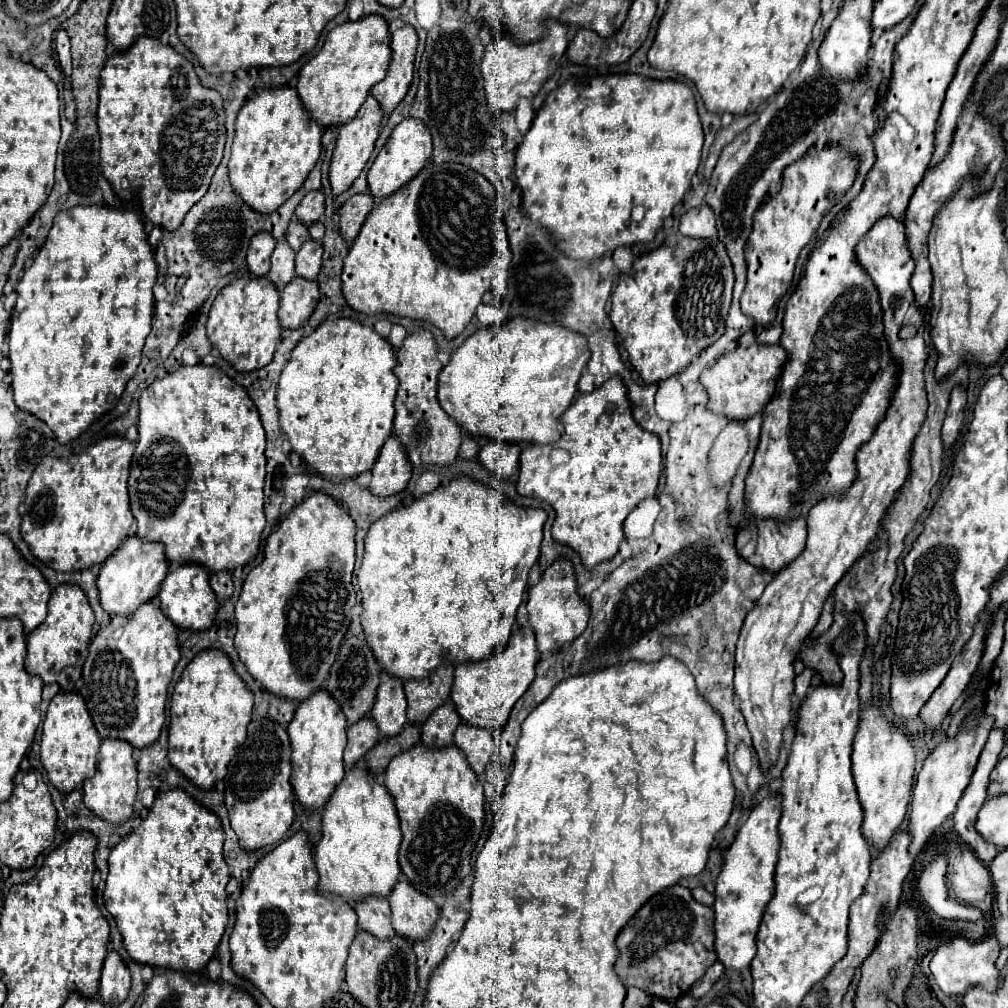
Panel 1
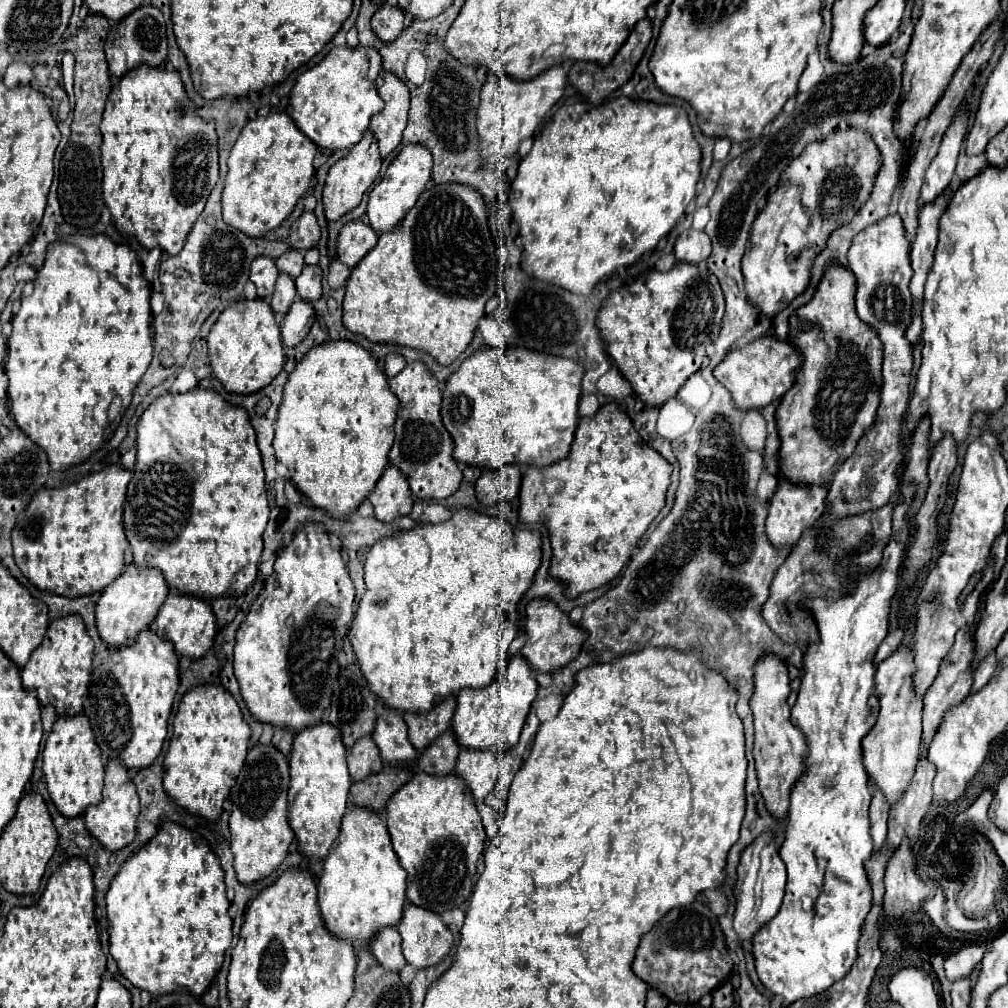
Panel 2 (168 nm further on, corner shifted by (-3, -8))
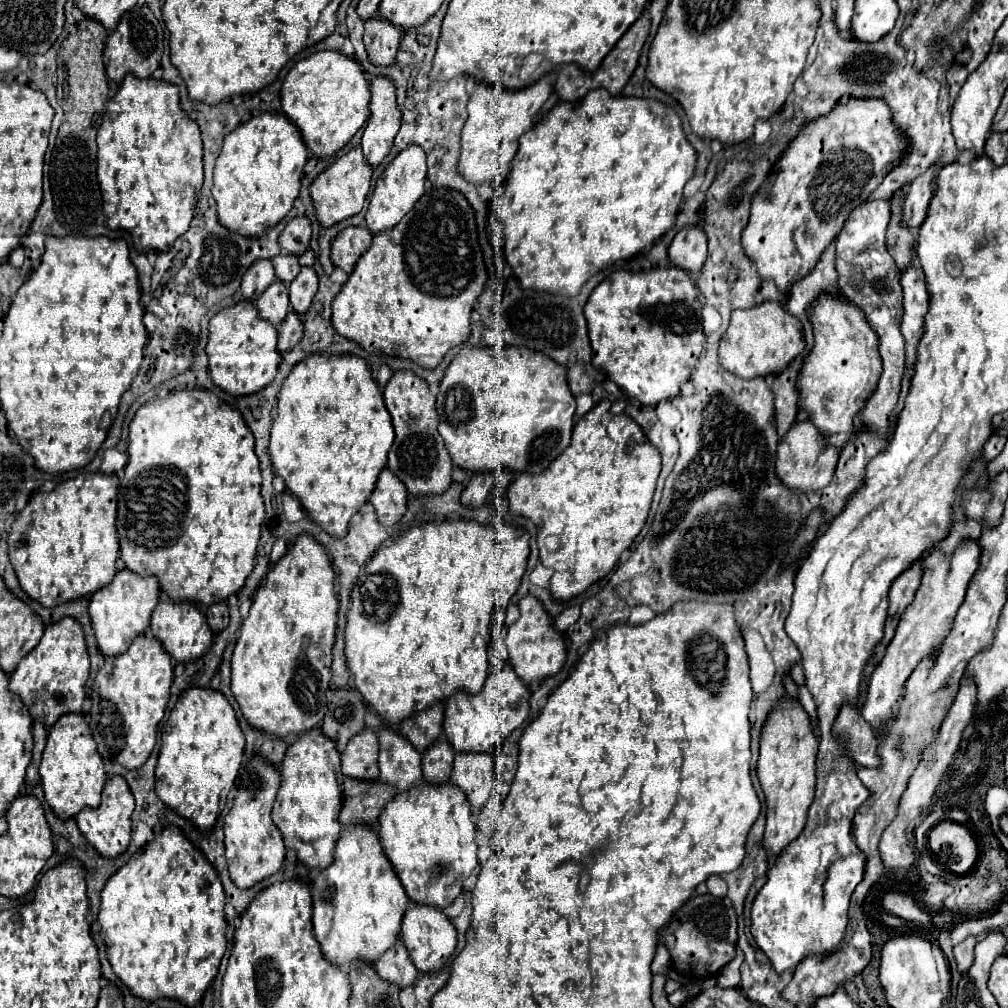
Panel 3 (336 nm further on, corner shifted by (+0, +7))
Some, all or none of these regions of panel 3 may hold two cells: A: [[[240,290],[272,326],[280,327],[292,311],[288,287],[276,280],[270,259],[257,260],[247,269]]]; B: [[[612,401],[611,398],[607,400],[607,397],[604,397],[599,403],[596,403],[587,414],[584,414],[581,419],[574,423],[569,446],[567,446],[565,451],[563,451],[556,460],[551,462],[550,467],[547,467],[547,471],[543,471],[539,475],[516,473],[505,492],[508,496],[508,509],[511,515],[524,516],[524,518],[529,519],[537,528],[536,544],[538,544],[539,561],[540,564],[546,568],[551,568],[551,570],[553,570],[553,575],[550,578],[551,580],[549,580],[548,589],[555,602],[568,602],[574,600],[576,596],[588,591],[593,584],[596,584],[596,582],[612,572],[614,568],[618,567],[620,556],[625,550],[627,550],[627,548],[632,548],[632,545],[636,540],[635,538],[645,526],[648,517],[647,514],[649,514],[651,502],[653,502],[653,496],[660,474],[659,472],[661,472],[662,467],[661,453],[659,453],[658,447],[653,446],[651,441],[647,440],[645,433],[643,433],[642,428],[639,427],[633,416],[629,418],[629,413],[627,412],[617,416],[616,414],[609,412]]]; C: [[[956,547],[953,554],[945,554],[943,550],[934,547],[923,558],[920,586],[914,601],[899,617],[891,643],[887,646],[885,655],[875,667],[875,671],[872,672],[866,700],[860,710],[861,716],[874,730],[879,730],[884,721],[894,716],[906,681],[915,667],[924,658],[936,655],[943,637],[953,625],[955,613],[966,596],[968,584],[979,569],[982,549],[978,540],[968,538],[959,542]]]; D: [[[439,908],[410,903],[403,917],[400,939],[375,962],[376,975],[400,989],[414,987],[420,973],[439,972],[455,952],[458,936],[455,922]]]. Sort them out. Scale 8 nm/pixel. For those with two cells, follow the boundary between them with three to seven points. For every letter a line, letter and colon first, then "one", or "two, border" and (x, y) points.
A: two, border (275, 278), (263, 291), (254, 303)
B: one
C: one
D: two, border (399, 939), (407, 950), (407, 955), (412, 963), (420, 972)

